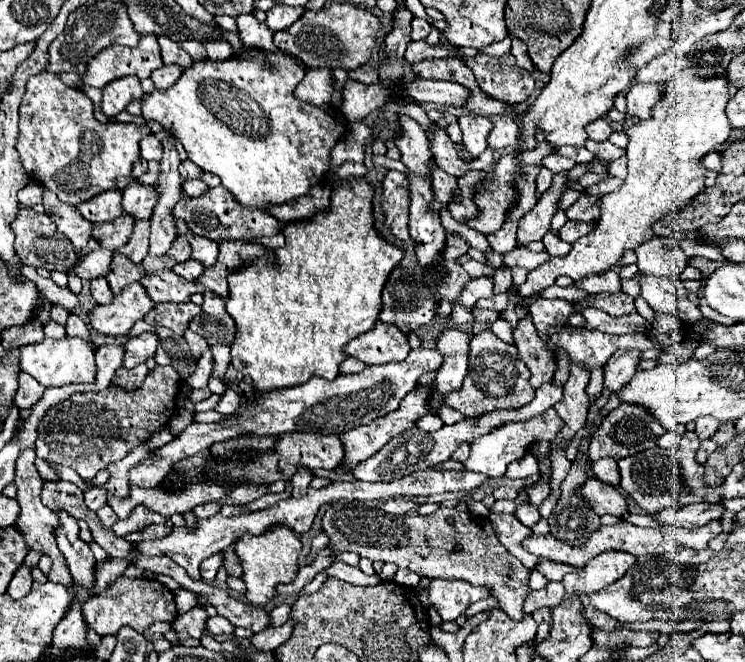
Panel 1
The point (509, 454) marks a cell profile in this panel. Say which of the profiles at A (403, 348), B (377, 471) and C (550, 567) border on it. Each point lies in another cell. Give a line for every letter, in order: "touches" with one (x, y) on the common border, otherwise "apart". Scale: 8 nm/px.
A: apart
B: touches (511, 421)
C: apart

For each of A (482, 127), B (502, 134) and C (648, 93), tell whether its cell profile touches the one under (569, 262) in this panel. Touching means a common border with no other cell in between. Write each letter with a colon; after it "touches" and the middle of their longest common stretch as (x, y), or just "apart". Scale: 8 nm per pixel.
A: apart
B: apart
C: touches (652, 107)

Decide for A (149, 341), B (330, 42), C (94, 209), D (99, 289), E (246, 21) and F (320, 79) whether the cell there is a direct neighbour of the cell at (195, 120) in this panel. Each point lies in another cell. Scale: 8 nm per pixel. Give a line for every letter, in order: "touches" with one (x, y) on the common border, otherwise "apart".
A: apart
B: touches (297, 60)
C: apart
D: apart
E: touches (266, 50)
F: touches (303, 101)

